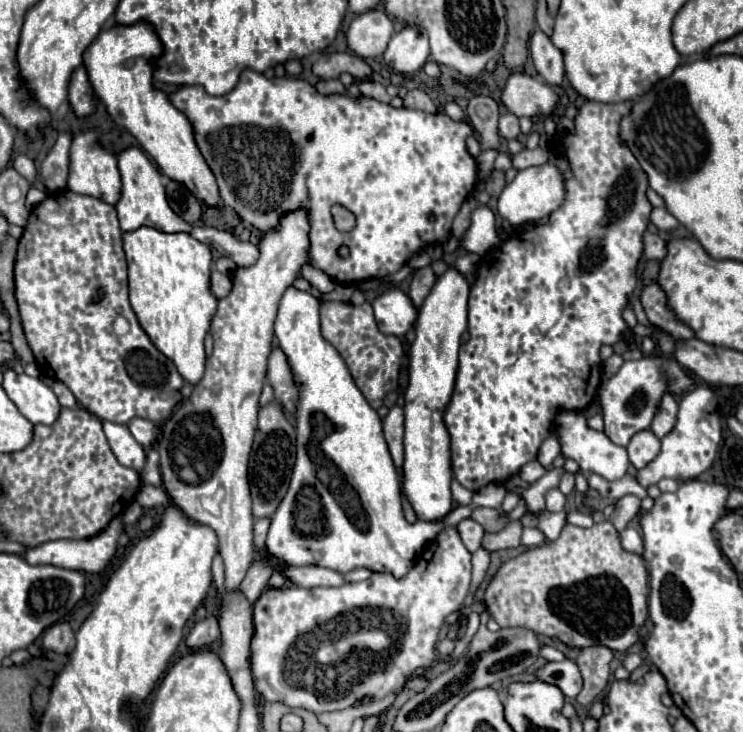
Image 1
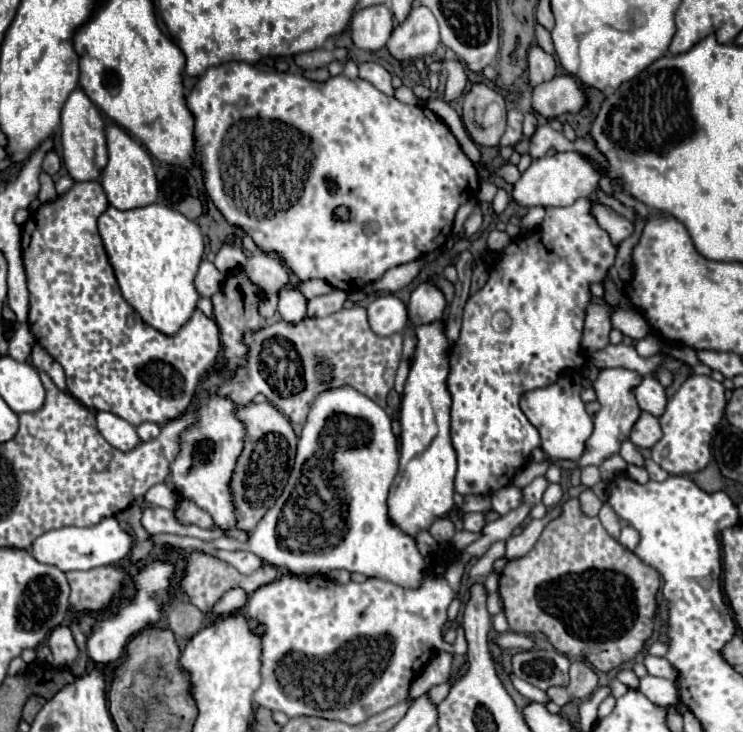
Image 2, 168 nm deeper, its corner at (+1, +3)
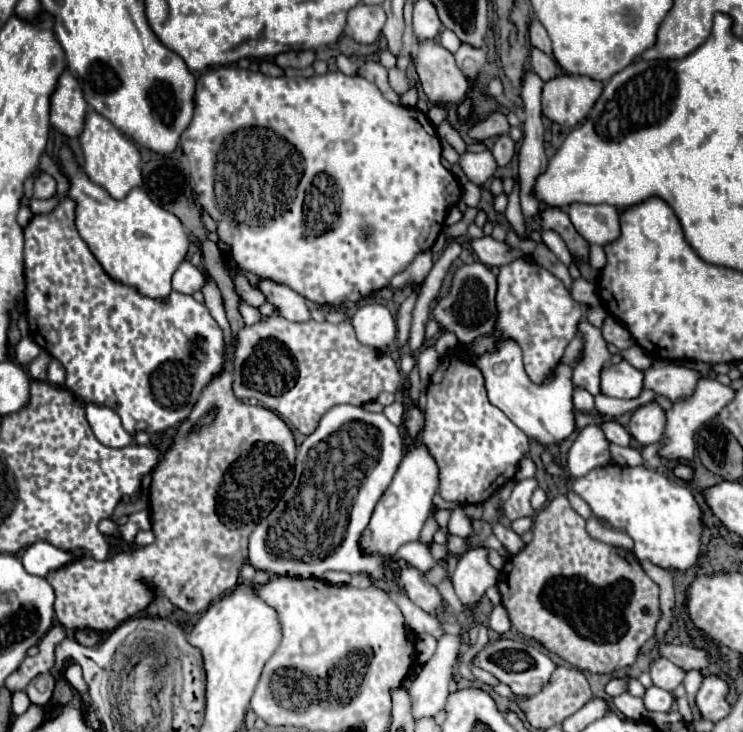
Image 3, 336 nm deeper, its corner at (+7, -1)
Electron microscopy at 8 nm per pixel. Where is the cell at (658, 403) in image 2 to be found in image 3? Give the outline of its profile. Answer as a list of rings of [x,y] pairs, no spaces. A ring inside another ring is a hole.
[[[626,360],[618,364],[606,364],[602,368],[602,394],[612,398],[632,400],[638,398],[644,390],[644,372],[628,364]]]

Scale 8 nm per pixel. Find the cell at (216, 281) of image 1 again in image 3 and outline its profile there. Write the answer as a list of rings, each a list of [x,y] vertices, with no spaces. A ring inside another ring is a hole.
[[[182,262],[178,272],[172,276],[172,288],[182,294],[194,294],[202,290],[204,284],[206,284],[206,274],[200,268],[192,266],[190,262]]]

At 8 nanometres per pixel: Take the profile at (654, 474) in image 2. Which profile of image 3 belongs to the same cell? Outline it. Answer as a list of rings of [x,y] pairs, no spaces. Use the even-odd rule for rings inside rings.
[[[610,444],[610,454],[618,466],[646,466],[642,454],[636,448],[618,448],[616,444]]]

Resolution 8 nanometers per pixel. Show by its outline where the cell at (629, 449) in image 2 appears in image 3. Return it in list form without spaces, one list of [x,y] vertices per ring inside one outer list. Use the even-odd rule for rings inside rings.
[[[606,422],[602,424],[602,430],[606,432],[606,438],[612,442],[612,444],[618,444],[618,446],[630,446],[630,434],[616,422]]]

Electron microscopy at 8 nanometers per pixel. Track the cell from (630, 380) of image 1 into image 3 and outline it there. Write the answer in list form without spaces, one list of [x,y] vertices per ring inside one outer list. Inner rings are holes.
[[[590,424],[580,430],[568,454],[568,472],[572,478],[586,476],[590,470],[610,464],[610,442],[602,426]]]

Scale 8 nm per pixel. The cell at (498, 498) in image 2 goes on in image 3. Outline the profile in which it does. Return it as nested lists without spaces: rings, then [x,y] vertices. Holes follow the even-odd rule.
[[[526,478],[522,482],[516,484],[516,488],[512,490],[512,494],[508,496],[508,500],[504,500],[500,504],[500,514],[506,516],[510,522],[518,520],[518,518],[535,516],[535,511],[531,506],[532,492],[538,486],[536,478]]]

